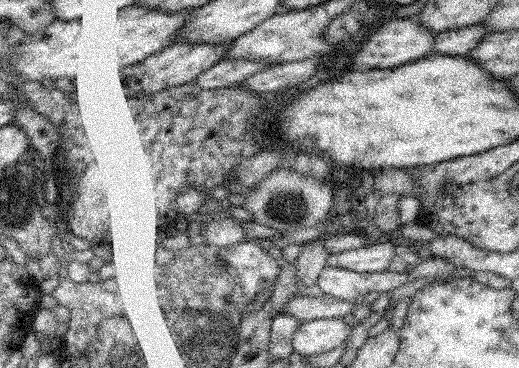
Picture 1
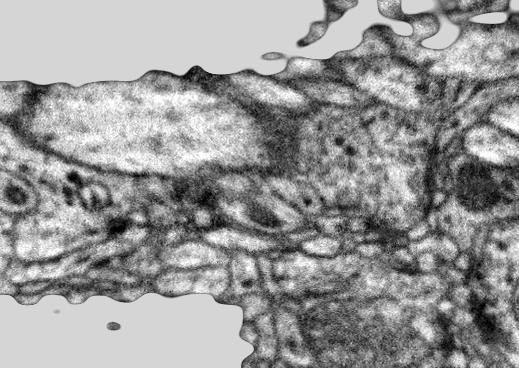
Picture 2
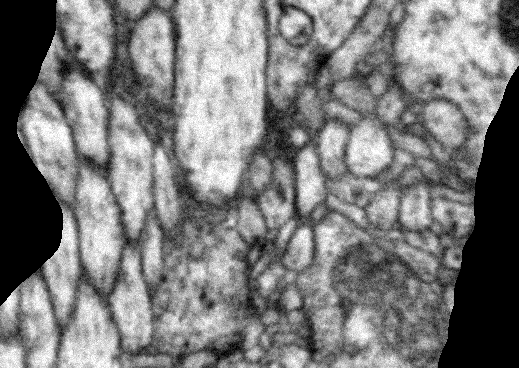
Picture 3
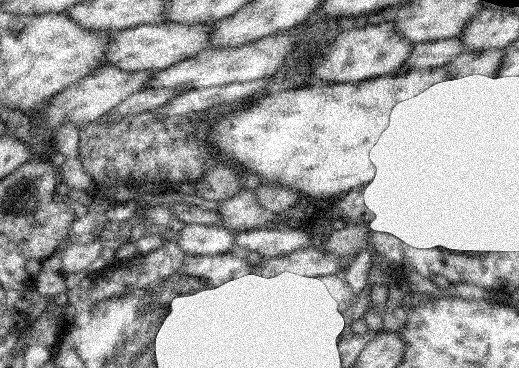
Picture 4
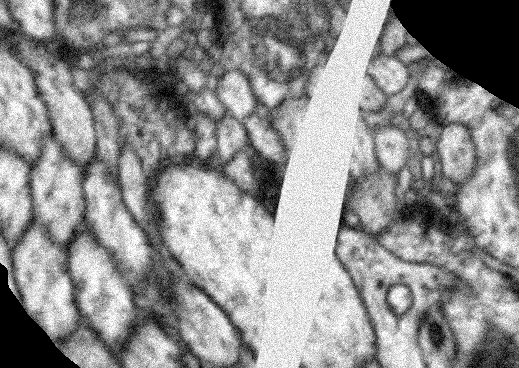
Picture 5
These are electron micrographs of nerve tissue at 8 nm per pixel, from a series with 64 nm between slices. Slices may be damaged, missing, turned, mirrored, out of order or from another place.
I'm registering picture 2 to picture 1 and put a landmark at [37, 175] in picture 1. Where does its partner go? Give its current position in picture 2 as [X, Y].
[448, 167]

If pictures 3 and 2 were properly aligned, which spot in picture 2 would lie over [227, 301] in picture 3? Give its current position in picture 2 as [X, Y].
[381, 194]

